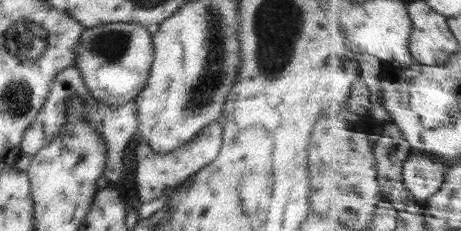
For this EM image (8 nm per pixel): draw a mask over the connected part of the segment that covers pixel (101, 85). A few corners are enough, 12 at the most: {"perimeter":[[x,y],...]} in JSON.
{"perimeter":[[135,22],[82,31],[73,66],[104,106],[145,88],[151,36]]}

